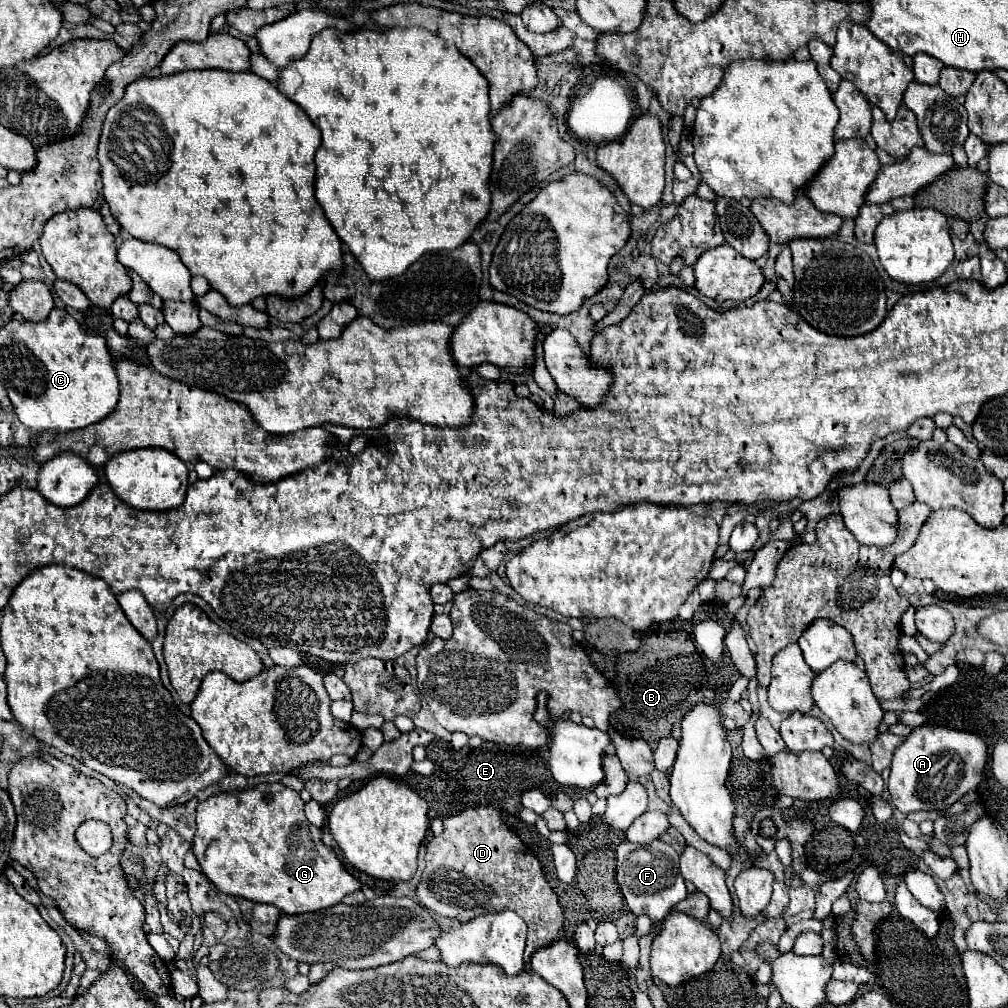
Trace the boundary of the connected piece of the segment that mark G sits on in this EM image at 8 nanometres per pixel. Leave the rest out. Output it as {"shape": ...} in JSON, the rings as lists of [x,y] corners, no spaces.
{"shape":[[[279,782],[259,784],[243,792],[215,794],[197,806],[197,832],[193,838],[193,854],[199,860],[201,872],[223,894],[247,898],[261,904],[273,904],[283,914],[305,914],[331,908],[339,904],[347,894],[353,894],[361,888],[359,880],[343,868],[335,852],[323,844],[321,836],[321,828],[313,826],[305,818],[299,792]]]}

